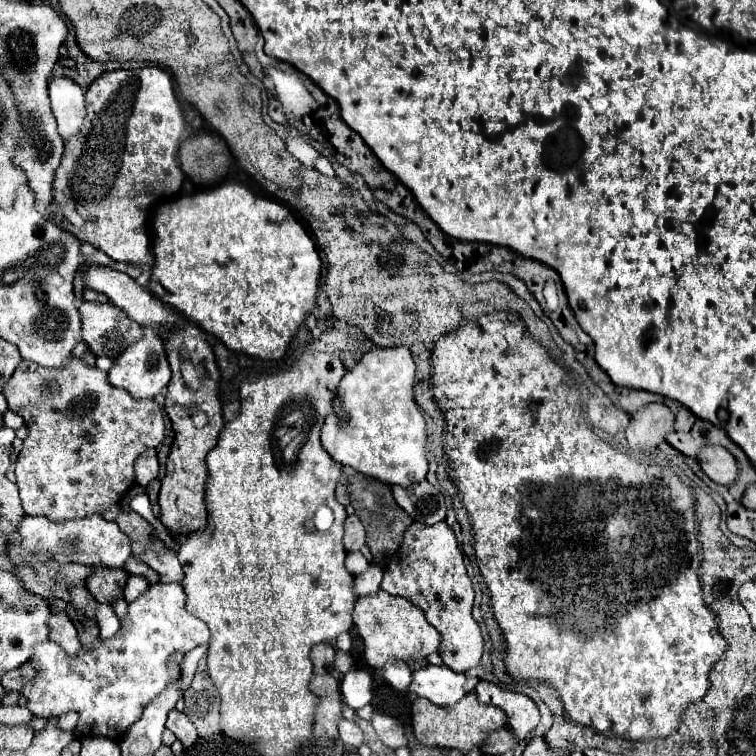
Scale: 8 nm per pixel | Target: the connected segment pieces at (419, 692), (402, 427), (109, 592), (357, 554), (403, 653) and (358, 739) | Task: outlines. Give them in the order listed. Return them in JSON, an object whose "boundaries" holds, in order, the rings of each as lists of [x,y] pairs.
{"boundaries":[[[[425,665],[419,671],[413,671],[413,681],[409,691],[417,697],[425,697],[439,707],[455,705],[465,693],[467,677],[463,673],[455,673],[449,667]]],[[[377,347],[367,351],[353,369],[349,369],[341,383],[335,389],[333,411],[325,417],[325,425],[321,431],[321,443],[325,451],[341,465],[353,467],[355,471],[379,479],[389,485],[409,487],[425,479],[429,471],[427,463],[427,423],[423,413],[419,411],[413,395],[413,387],[417,383],[415,363],[407,347]]],[[[95,567],[93,575],[87,581],[87,589],[99,603],[113,603],[113,599],[123,597],[123,589],[127,583],[127,571],[119,569],[107,569],[107,567]]],[[[353,551],[353,553],[347,553],[345,567],[347,567],[347,571],[349,571],[349,573],[359,575],[361,571],[365,571],[365,569],[369,567],[369,561],[361,555],[361,551]]],[[[379,589],[377,595],[365,595],[355,601],[353,621],[359,629],[359,635],[363,637],[363,655],[373,669],[381,669],[391,659],[427,659],[431,653],[437,653],[441,645],[439,631],[431,627],[419,607],[403,597],[393,597],[383,589]]],[[[341,719],[341,723],[339,723],[339,735],[341,735],[341,739],[343,739],[343,743],[345,743],[347,749],[359,747],[363,743],[363,731],[353,721],[349,723],[349,721]]]]}

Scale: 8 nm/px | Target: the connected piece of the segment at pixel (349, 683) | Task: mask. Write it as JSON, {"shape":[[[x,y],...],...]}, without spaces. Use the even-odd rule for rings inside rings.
{"shape":[[[351,669],[343,675],[341,695],[351,709],[361,709],[373,697],[373,677],[365,669]]]}

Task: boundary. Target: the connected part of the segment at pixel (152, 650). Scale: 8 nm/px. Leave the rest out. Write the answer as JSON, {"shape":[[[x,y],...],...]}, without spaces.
{"shape":[[[155,583],[149,585],[149,589],[133,603],[129,603],[129,613],[125,617],[125,631],[117,633],[109,641],[99,641],[95,649],[85,649],[69,657],[57,643],[45,641],[39,643],[33,651],[33,665],[37,669],[35,679],[23,687],[23,695],[27,697],[27,707],[31,709],[33,715],[37,717],[51,717],[51,715],[61,715],[67,711],[77,711],[79,713],[79,723],[77,731],[81,737],[87,735],[103,735],[107,739],[121,739],[125,731],[141,717],[143,709],[165,689],[165,685],[173,679],[177,679],[177,671],[173,669],[175,665],[169,663],[169,655],[173,651],[191,651],[193,647],[207,643],[209,641],[209,627],[191,615],[185,609],[185,591],[179,583]]]}

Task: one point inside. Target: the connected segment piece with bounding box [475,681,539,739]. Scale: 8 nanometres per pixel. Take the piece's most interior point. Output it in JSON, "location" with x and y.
{"location":[522,714]}

